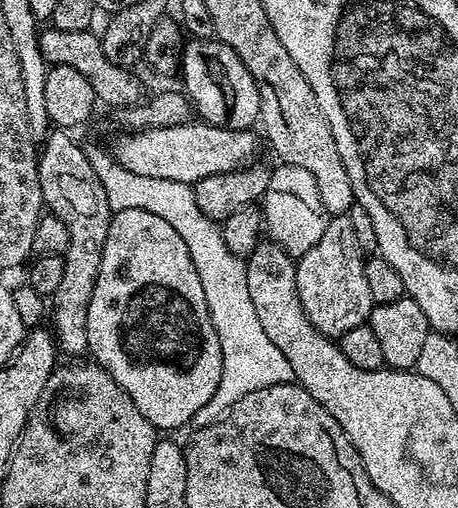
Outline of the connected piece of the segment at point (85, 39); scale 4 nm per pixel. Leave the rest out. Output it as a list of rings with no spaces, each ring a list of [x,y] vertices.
[[[48,27],[41,30],[39,37],[39,49],[47,59],[49,66],[62,65],[73,67],[85,75],[87,82],[94,89],[97,100],[114,107],[114,109],[128,108],[138,105],[143,100],[144,94],[141,81],[132,73],[127,66],[120,66],[106,55],[101,45],[101,36],[93,30],[88,31],[58,31]]]

